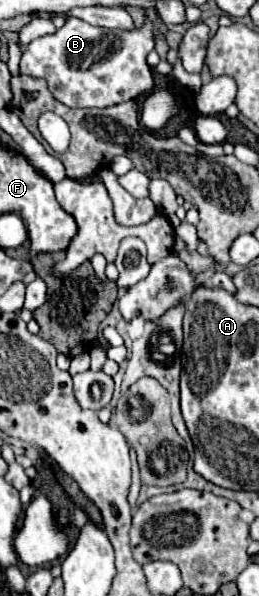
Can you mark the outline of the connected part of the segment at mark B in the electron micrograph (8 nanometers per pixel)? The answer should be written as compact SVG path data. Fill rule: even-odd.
M70 16L54 34L40 36L24 48L20 70L44 78L52 94L70 108L108 108L152 92L154 78L146 64L150 50L154 50L150 22L132 32L122 32L98 28Z

